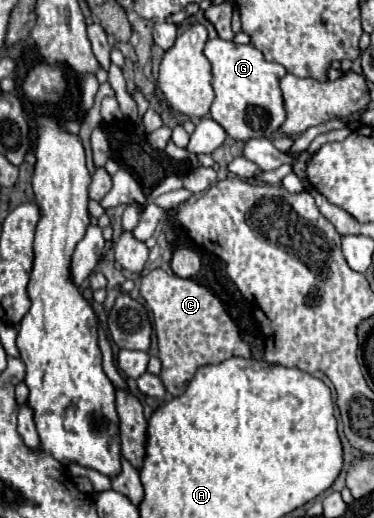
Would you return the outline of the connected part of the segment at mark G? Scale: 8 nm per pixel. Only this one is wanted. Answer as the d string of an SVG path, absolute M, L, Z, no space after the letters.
M210 39L206 43L204 55L212 63L212 89L216 95L210 109L212 119L220 123L232 139L270 139L286 121L284 99L278 87L278 81L286 75L286 69L278 63L266 61L254 45L236 45L234 41L224 39Z

